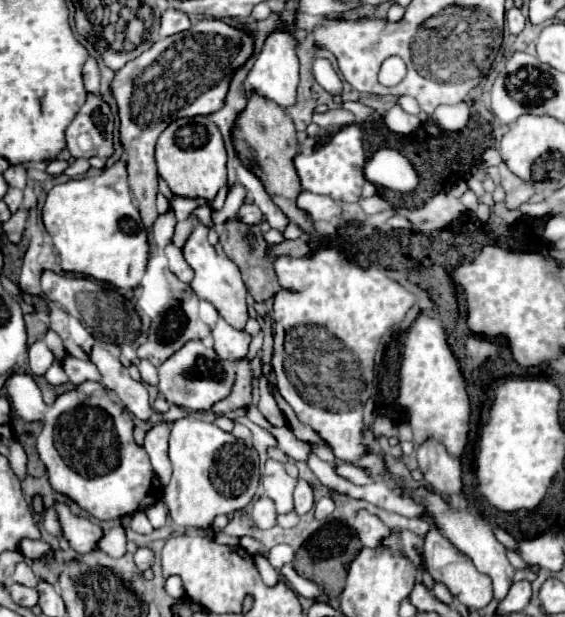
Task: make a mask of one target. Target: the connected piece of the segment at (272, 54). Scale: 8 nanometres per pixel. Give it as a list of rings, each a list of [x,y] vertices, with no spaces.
[[[277,30],[273,34],[269,34],[261,54],[257,56],[253,70],[249,72],[249,76],[245,80],[247,94],[257,92],[259,96],[273,100],[281,108],[293,106],[295,98],[297,98],[297,86],[299,86],[299,60],[297,60],[295,50],[297,50],[297,42],[291,38],[289,32]]]

